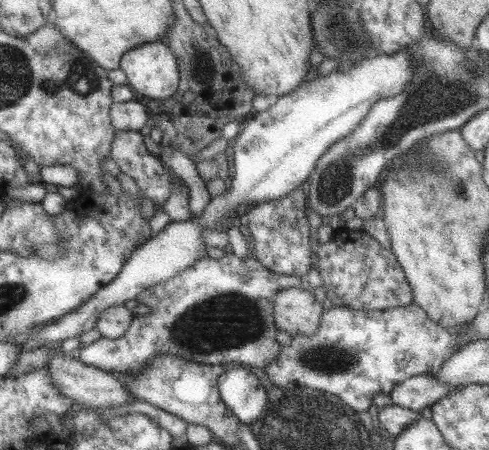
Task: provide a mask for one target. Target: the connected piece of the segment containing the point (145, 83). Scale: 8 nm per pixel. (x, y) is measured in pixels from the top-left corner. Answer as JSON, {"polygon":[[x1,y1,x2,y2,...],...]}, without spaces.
{"polygon":[[161,41,144,43,120,58,126,82,137,93,151,99,165,99,177,91,179,64,172,49]]}

